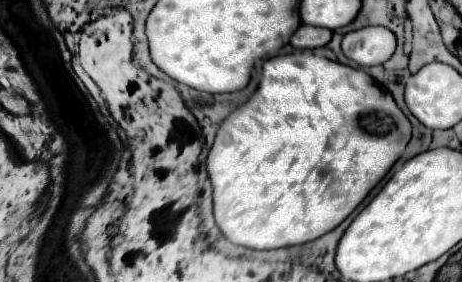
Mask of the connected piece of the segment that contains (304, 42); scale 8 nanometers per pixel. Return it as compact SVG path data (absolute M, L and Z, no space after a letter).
M300 26L294 36L290 38L290 44L298 50L302 48L320 48L326 46L332 38L332 30L326 28L318 28L318 26Z

